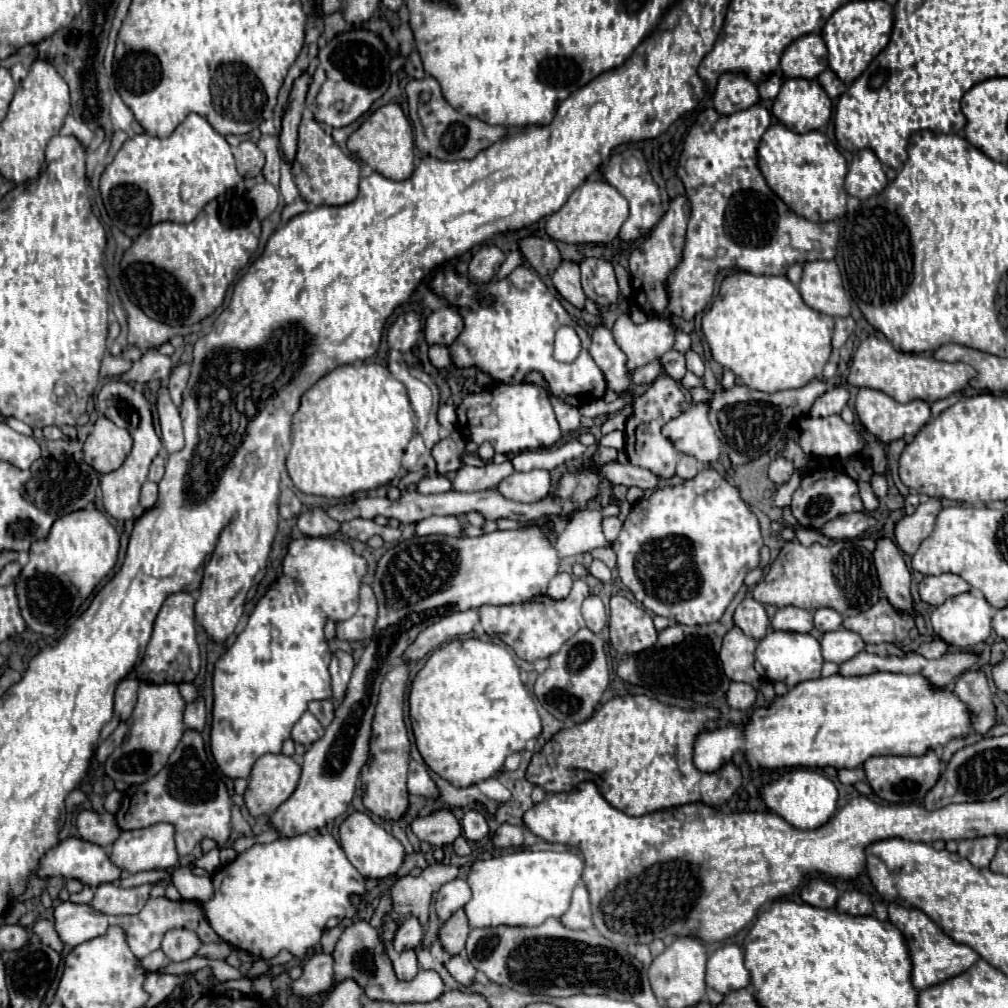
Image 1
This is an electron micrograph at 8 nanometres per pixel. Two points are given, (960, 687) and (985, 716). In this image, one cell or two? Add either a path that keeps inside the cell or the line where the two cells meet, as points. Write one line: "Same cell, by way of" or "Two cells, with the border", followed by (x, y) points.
Same cell, by way of (977, 702)

